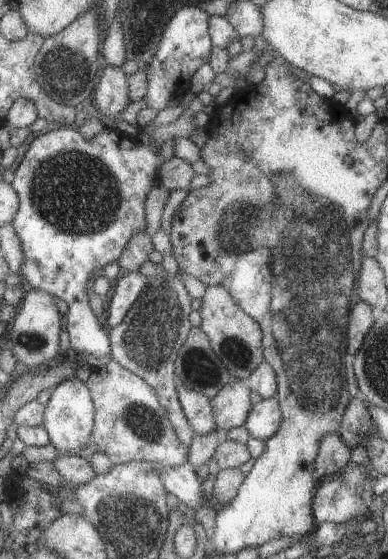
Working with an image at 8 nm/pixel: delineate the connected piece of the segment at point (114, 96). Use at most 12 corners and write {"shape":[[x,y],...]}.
{"shape":[[103,65],[91,100],[100,117],[131,103],[121,67]]}

